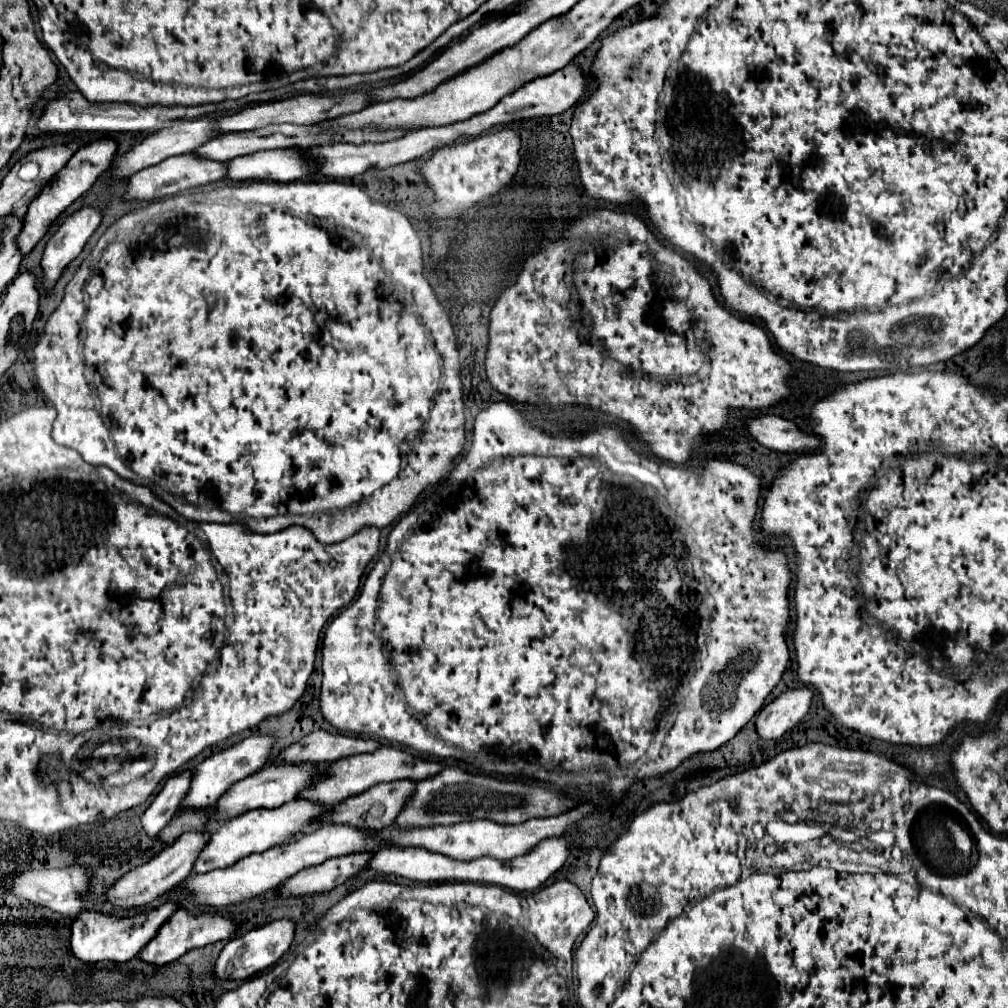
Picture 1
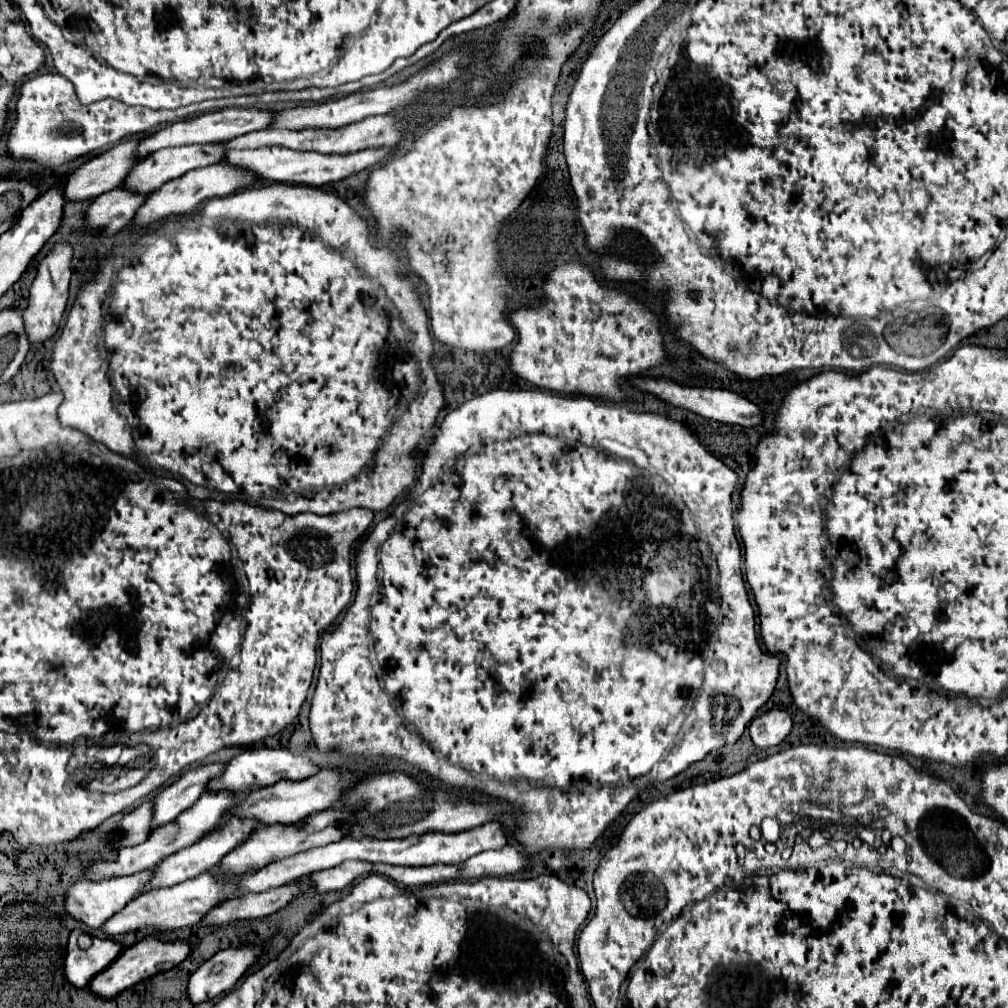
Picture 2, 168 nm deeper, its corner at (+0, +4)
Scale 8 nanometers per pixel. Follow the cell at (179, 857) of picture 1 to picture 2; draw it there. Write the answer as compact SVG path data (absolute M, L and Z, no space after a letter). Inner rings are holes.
M145 870L133 876L113 876L113 878L99 880L99 882L79 880L67 892L67 912L73 918L85 922L89 928L99 928L105 924L105 920L109 920L109 916L115 916L117 912L121 912L121 908L125 908L129 900L137 898L145 890L145 884L149 884L149 880L153 878L153 872L155 870Z

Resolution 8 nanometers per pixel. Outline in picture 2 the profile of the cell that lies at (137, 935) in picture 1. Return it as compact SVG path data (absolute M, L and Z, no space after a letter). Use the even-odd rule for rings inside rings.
M75 928L69 936L67 944L67 958L65 958L65 978L77 986L83 988L89 984L91 978L95 978L101 970L109 968L113 960L123 952L123 944L115 942L111 938L93 938L89 948L79 948L77 938L83 934L81 928Z

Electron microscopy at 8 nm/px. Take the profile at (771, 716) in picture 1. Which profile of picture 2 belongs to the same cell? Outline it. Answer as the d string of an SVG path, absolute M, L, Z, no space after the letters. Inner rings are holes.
M767 710L751 722L749 732L755 746L769 748L781 744L785 736L791 732L791 726L793 720L787 710Z

